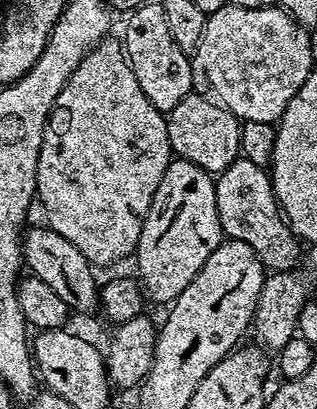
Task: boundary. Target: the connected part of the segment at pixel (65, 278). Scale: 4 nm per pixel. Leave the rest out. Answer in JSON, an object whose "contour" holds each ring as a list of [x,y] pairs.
{"contour":[[[47,225],[29,226],[24,232],[22,246],[24,249],[23,266],[31,274],[46,281],[46,285],[50,285],[50,289],[54,289],[54,293],[58,293],[58,297],[66,301],[69,309],[73,312],[97,310],[98,282],[96,283],[96,275],[92,272],[95,271],[93,264],[89,263],[88,258],[77,247],[70,245],[70,241],[62,237],[62,233],[52,230]]]}

